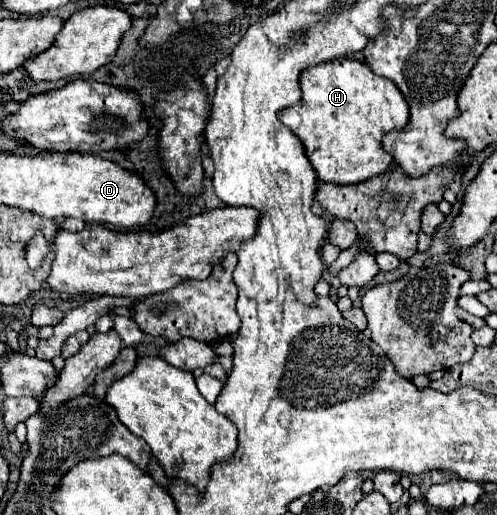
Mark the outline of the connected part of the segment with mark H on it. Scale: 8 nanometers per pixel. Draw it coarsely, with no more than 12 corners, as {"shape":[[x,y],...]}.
{"shape":[[355,58],[307,68],[279,120],[321,182],[357,184],[409,124],[393,80]]}

